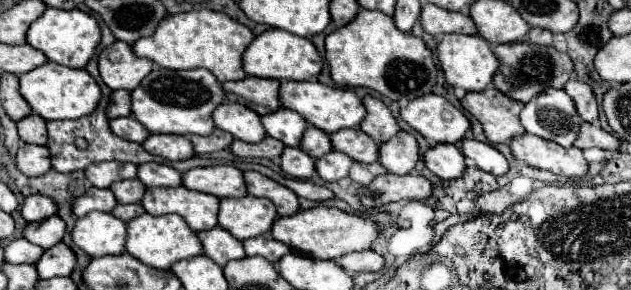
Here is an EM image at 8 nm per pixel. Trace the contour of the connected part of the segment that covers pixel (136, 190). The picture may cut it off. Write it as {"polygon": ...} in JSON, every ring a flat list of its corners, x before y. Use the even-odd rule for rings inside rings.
{"polygon":[[127,179,127,181,117,181,111,185,111,191,115,193,119,203,139,203,145,195,145,187,139,179]]}

